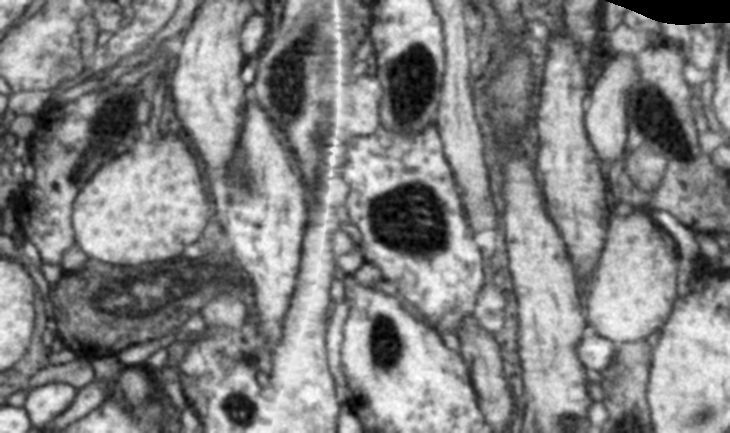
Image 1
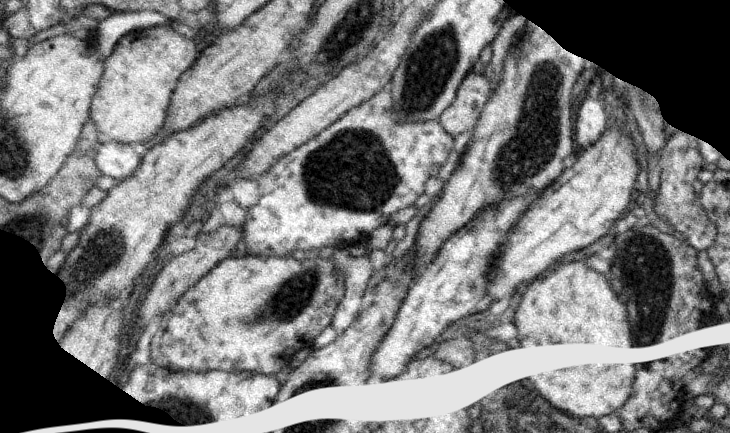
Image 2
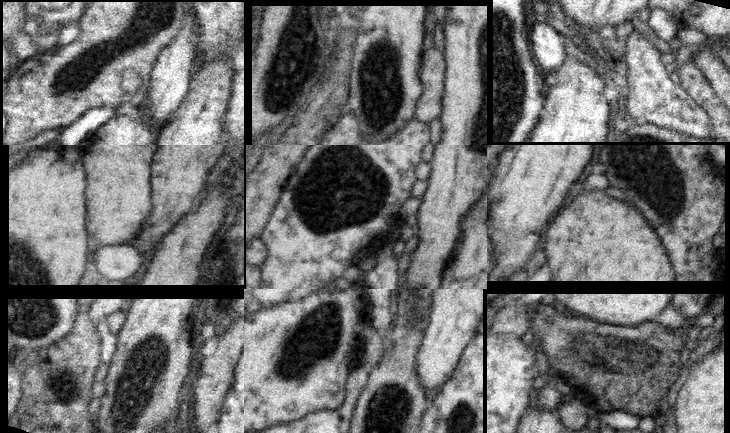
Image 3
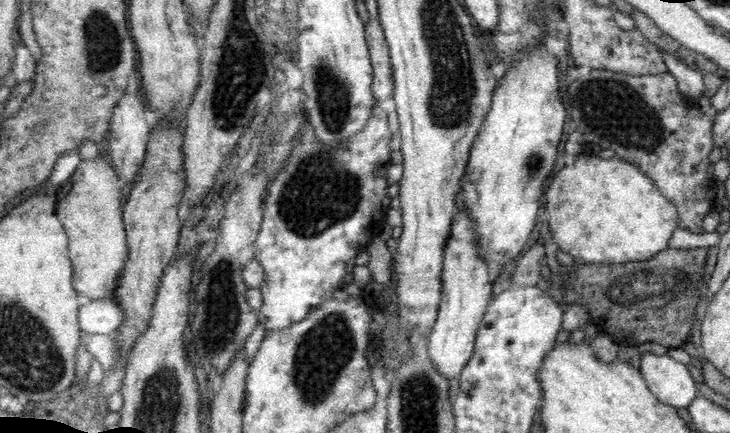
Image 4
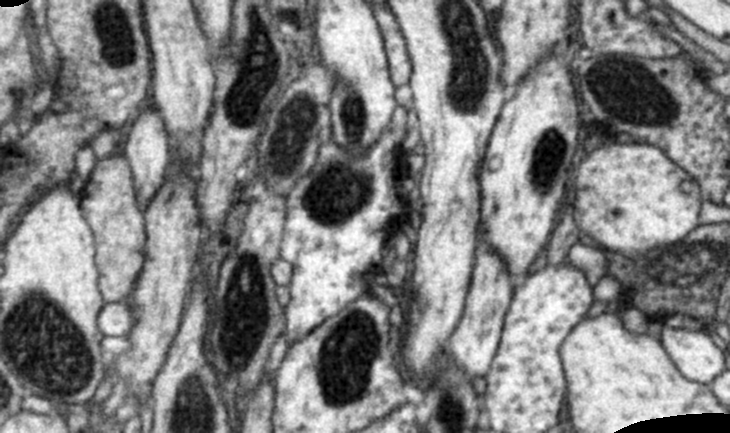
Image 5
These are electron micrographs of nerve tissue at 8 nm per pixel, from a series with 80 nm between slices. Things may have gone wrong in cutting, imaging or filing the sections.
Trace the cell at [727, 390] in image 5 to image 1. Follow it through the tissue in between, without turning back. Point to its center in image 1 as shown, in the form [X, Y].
[0, 428]

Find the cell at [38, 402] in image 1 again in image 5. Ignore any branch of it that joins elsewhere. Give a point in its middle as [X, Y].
[695, 356]

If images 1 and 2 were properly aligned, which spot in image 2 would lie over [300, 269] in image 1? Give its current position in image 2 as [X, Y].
[412, 286]

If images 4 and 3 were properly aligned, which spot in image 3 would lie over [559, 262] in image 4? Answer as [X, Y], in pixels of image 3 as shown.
[551, 312]

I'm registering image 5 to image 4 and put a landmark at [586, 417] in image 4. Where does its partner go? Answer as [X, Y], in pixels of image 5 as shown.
[617, 399]

